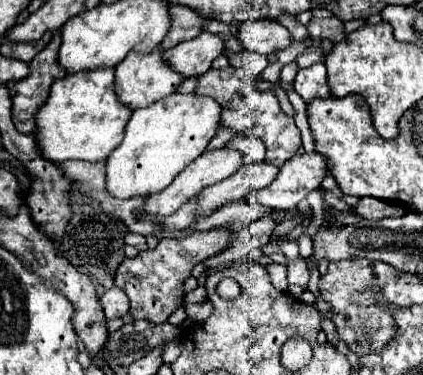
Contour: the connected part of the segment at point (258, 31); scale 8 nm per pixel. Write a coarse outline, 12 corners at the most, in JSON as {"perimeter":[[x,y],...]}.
{"perimeter":[[277,20],[241,24],[249,52],[269,56],[291,46],[293,36]]}

